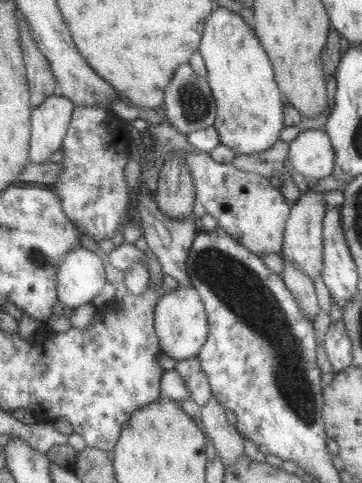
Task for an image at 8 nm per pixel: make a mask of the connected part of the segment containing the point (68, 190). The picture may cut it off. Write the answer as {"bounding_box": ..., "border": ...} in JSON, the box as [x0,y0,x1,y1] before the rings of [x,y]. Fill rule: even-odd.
{"bounding_box":[50,106,132,243],"border":[[[74,106],[71,119],[68,122],[66,135],[62,138],[62,160],[59,161],[60,176],[51,183],[50,189],[60,201],[60,207],[64,215],[76,225],[76,230],[82,235],[98,243],[104,239],[113,237],[120,232],[126,223],[130,221],[128,214],[128,191],[124,180],[124,165],[129,158],[129,144],[132,138],[128,136],[126,124],[128,121],[120,119],[112,114],[111,110],[100,106]]]}

